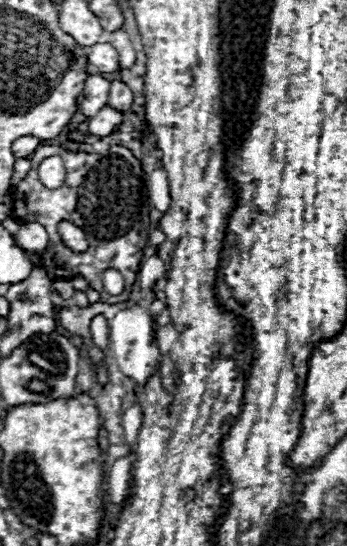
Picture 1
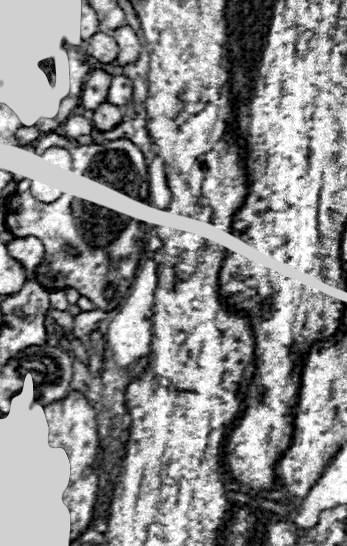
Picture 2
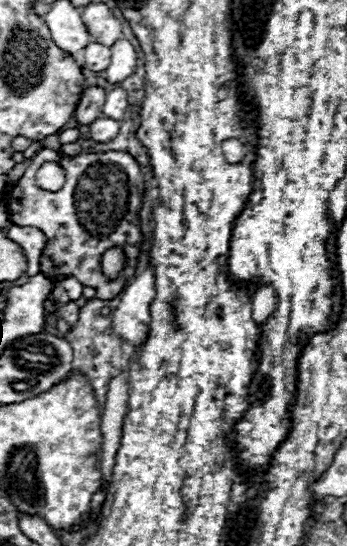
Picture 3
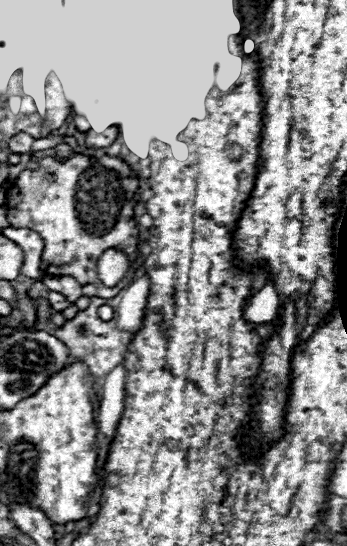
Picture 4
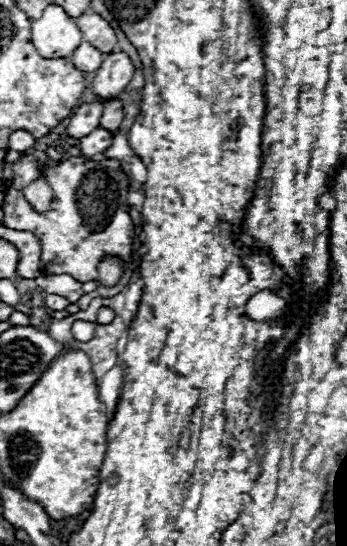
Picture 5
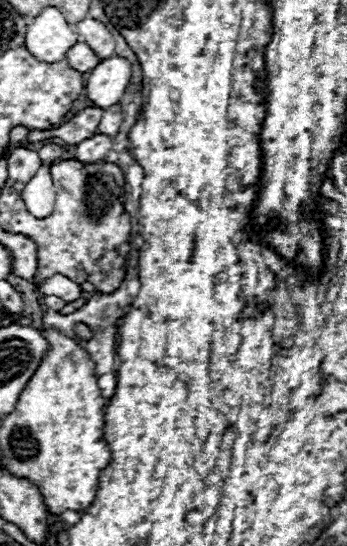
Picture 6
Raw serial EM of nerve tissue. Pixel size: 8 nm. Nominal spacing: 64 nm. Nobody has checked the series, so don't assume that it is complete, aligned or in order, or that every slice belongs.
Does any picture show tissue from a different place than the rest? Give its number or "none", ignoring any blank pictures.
none

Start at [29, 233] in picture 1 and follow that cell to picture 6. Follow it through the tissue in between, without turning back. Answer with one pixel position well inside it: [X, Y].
[25, 253]

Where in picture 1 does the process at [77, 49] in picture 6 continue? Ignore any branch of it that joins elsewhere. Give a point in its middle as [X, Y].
[103, 56]

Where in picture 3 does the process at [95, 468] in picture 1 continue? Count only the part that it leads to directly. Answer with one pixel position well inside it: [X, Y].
[45, 451]

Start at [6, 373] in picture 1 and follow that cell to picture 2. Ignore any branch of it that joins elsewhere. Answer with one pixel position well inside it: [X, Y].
[42, 369]

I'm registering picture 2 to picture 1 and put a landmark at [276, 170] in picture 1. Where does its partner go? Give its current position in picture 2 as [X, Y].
[278, 164]

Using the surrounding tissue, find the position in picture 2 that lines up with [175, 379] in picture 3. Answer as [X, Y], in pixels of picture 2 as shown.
[173, 384]

